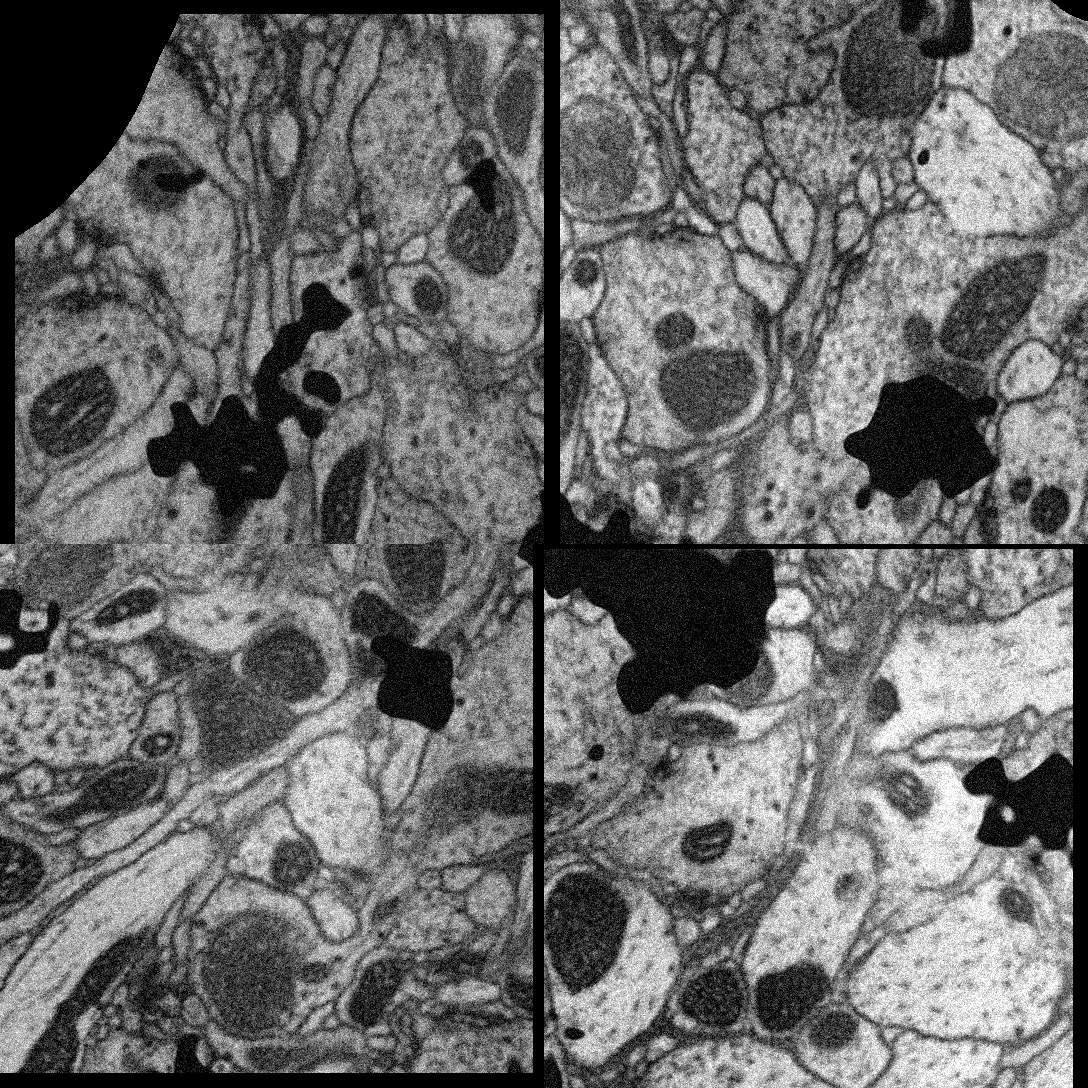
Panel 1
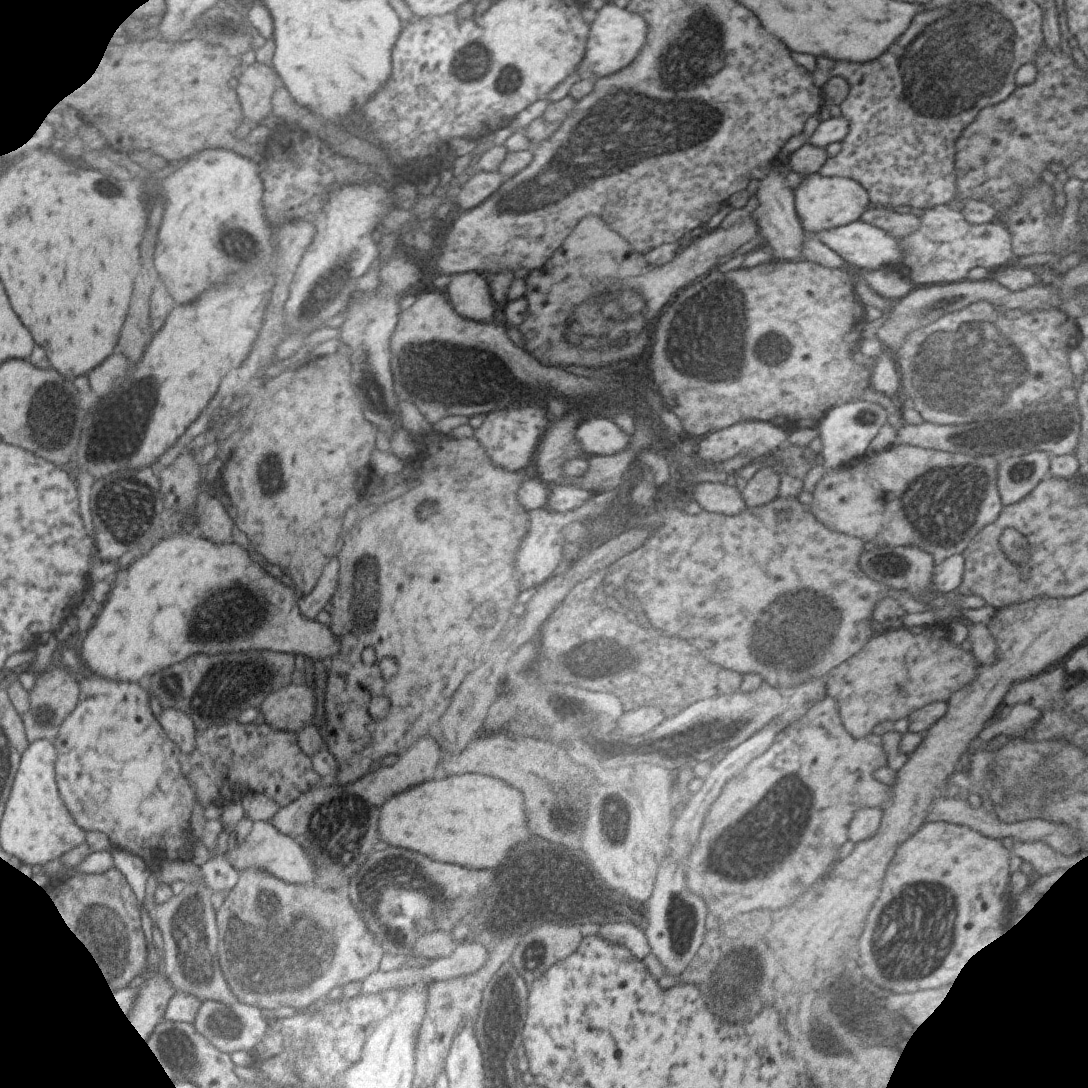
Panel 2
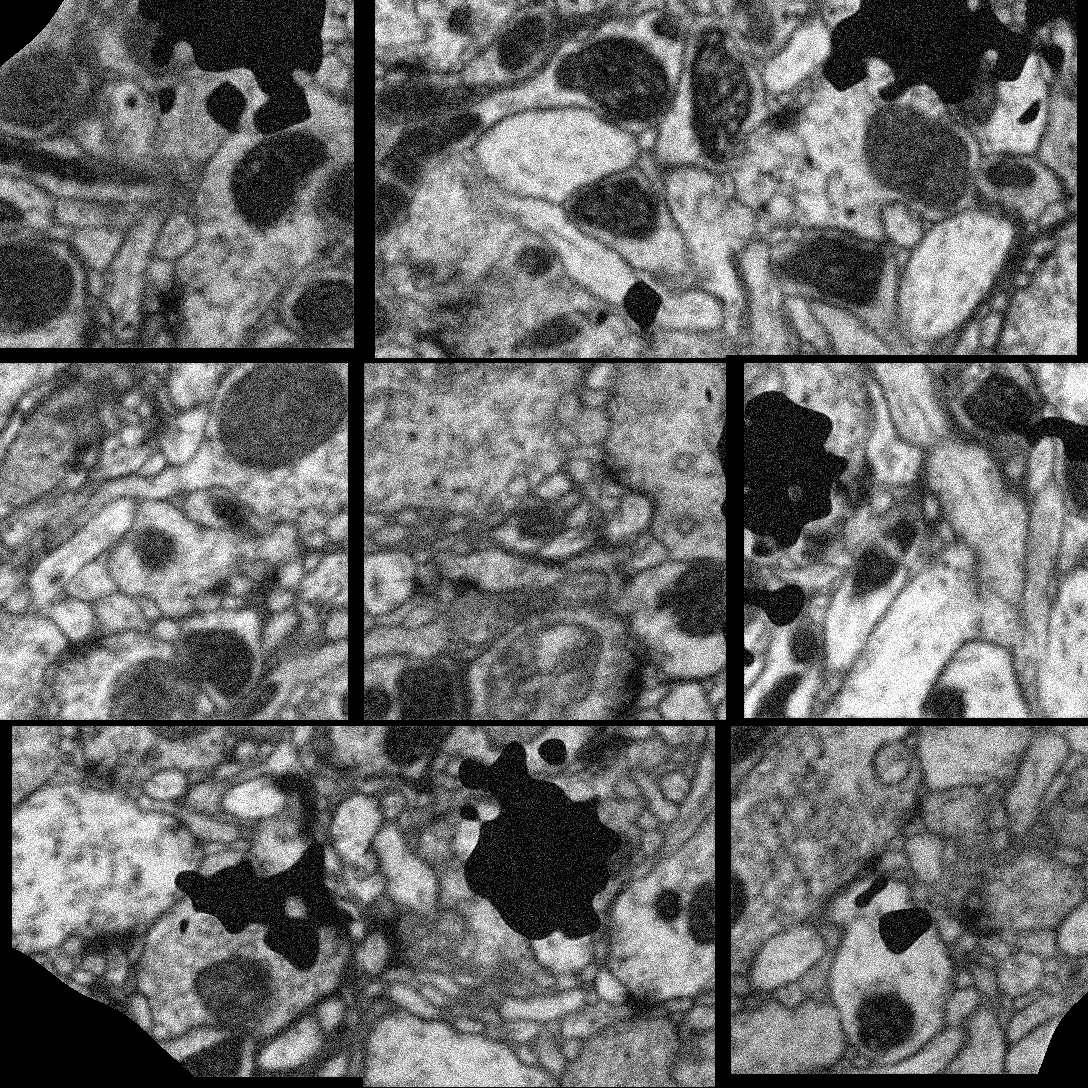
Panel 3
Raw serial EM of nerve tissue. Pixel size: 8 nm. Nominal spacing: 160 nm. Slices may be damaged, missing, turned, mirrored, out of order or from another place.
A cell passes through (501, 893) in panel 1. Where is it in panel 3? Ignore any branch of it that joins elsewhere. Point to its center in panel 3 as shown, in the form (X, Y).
(737, 229)

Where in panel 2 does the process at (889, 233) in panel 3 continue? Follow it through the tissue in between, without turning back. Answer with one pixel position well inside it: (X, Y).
(180, 728)

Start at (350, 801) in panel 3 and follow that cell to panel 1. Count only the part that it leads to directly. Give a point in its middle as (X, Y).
(797, 214)

